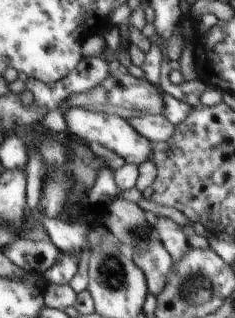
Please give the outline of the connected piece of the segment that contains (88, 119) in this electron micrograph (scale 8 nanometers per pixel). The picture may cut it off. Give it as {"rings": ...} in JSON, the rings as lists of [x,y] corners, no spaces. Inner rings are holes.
{"rings":[[[72,108],[64,114],[69,126],[69,134],[73,138],[85,141],[89,144],[92,141],[98,141],[108,149],[116,152],[123,157],[129,164],[141,165],[145,161],[151,159],[154,153],[154,145],[152,139],[143,135],[128,119],[116,115],[100,114],[83,108]]]}

